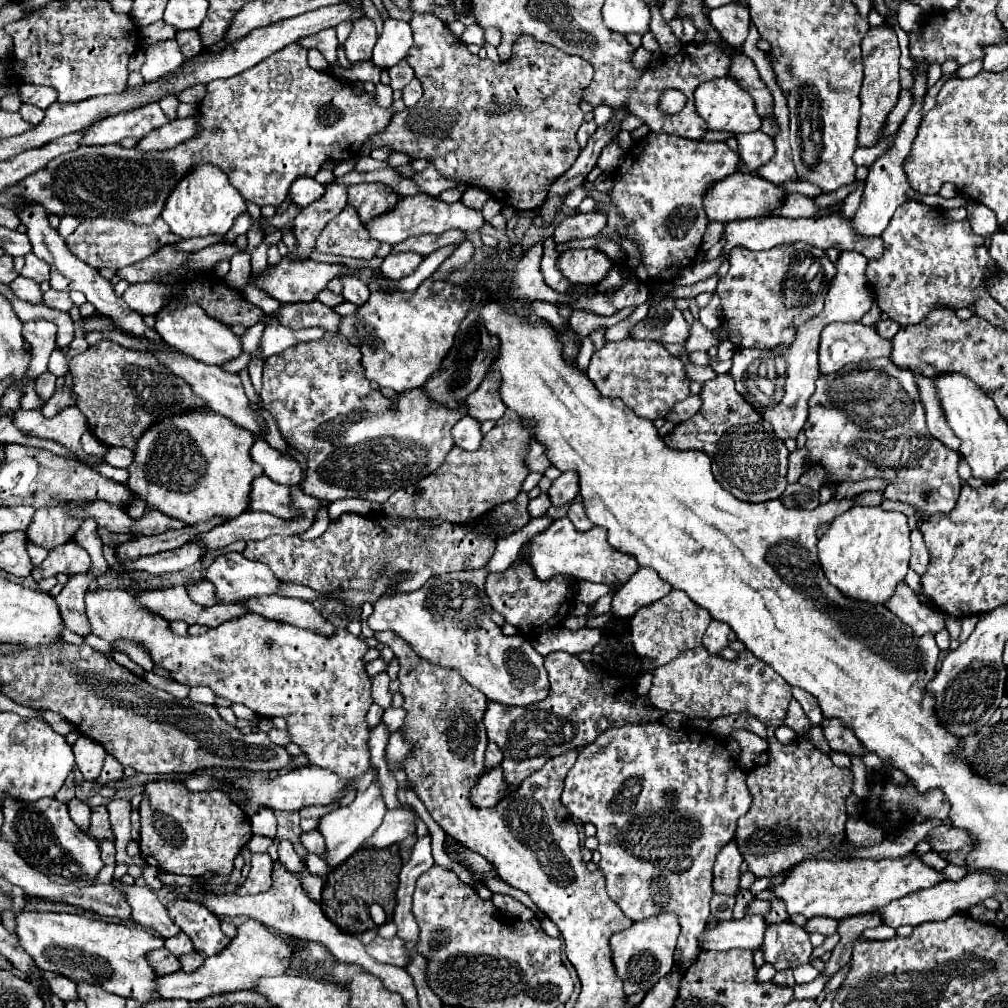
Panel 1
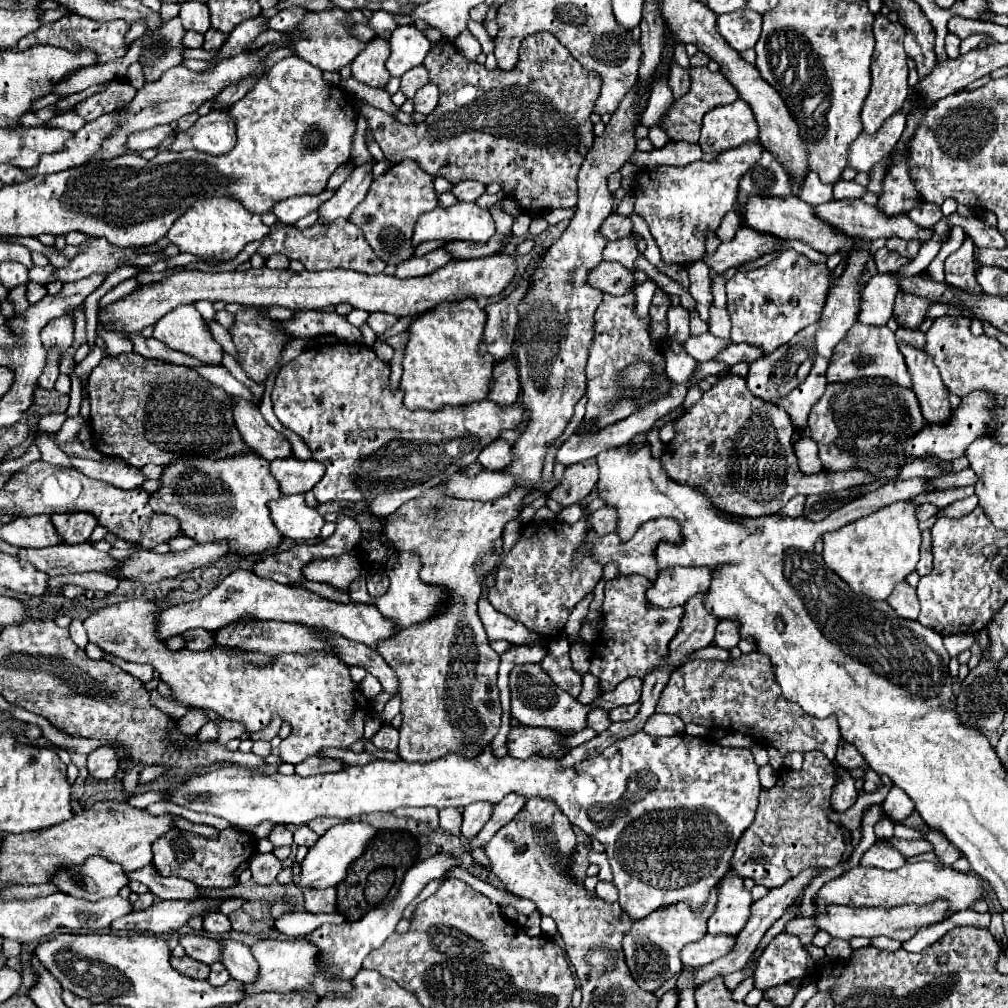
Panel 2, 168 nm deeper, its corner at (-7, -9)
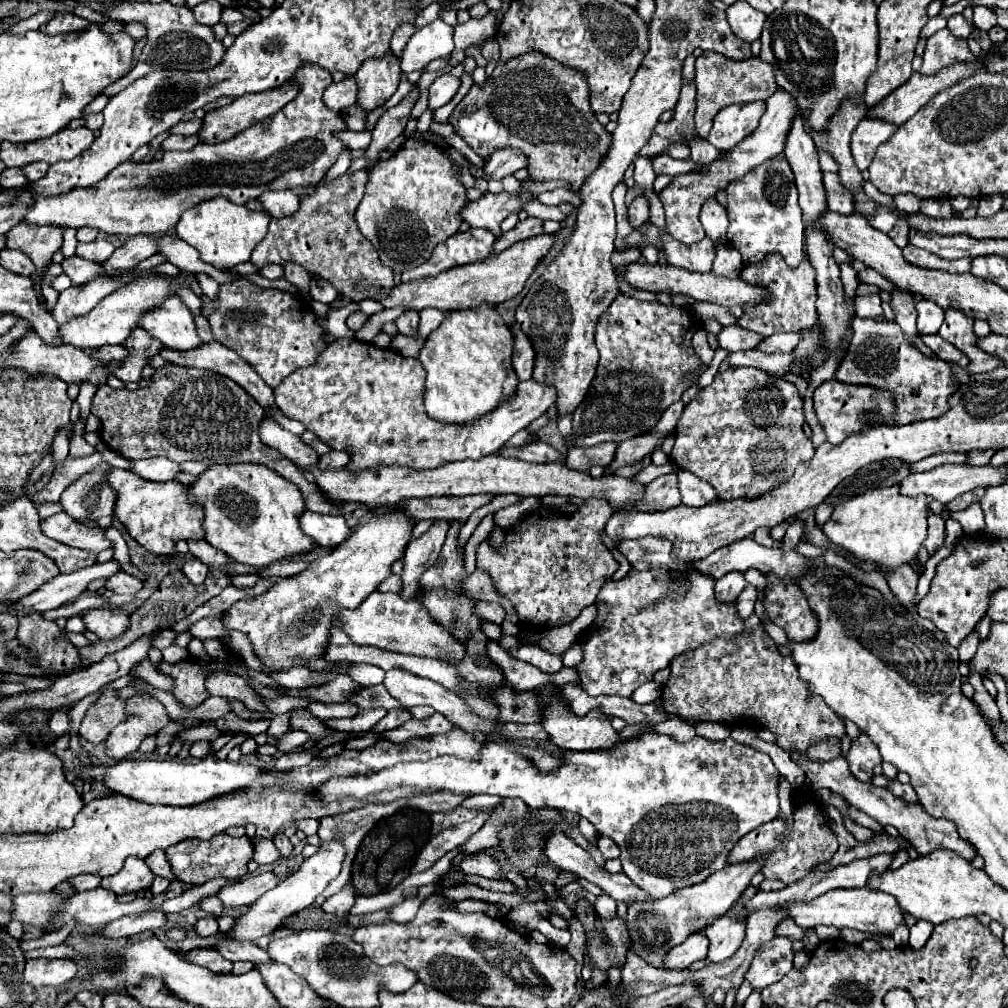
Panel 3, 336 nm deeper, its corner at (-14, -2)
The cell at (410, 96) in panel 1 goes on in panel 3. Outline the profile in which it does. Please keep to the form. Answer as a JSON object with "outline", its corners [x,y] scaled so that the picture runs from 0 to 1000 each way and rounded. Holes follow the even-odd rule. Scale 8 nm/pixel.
{"outline":[[[446,72],[435,76],[435,78],[427,84],[427,92],[425,92],[425,96],[427,96],[427,98],[425,98],[427,108],[433,110],[435,106],[442,104],[442,102],[452,94],[454,86],[456,86],[456,78],[454,78],[454,76],[450,76],[450,74],[446,74]]]}

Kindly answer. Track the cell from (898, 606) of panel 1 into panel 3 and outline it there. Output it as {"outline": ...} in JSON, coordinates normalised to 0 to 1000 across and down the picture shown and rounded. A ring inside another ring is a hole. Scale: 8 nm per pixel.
{"outline":[[[903,561],[889,563],[885,570],[879,570],[879,576],[885,584],[885,588],[895,596],[895,600],[903,602],[909,590],[909,580],[911,580],[911,570],[905,566]]]}

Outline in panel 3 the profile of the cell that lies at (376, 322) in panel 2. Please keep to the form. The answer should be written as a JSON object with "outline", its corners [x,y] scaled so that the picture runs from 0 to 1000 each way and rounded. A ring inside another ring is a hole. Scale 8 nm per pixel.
{"outline":[[[403,309],[401,313],[397,313],[393,316],[393,322],[395,322],[395,328],[399,332],[405,332],[405,334],[411,334],[413,328],[415,328],[415,311],[413,309]]]}

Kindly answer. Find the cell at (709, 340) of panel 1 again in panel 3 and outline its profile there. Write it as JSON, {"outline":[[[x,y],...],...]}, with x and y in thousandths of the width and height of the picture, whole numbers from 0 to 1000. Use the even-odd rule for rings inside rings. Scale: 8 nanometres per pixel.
{"outline":[[[796,328],[792,330],[772,330],[772,332],[766,332],[766,334],[760,334],[752,346],[758,348],[758,350],[784,350],[788,348],[790,340],[794,338],[794,332]]]}

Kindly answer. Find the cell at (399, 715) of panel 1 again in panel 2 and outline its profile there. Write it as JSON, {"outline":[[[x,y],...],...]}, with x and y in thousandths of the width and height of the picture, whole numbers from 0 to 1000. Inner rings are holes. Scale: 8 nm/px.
{"outline":[[[380,718],[376,722],[376,726],[368,732],[370,740],[374,744],[394,744],[394,736],[396,736],[396,724],[390,722],[388,718]]]}

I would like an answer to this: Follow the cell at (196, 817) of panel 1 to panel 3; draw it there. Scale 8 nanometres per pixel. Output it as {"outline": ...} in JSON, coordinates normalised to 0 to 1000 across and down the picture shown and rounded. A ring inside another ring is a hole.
{"outline":[[[218,826],[218,828],[210,830],[208,834],[198,834],[198,832],[179,834],[165,842],[165,850],[167,850],[167,856],[177,874],[188,876],[188,878],[202,878],[204,874],[214,872],[214,870],[224,870],[224,872],[242,870],[246,866],[244,858],[250,852],[250,844],[252,844],[252,840],[246,830],[232,832],[224,826]]]}

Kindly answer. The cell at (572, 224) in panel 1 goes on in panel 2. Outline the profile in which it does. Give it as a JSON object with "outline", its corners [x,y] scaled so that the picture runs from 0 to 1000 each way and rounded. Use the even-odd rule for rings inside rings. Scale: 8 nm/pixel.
{"outline":[[[606,212],[598,222],[596,222],[596,234],[602,238],[614,238],[614,236],[622,236],[626,232],[626,218],[622,214],[614,214],[614,212]]]}

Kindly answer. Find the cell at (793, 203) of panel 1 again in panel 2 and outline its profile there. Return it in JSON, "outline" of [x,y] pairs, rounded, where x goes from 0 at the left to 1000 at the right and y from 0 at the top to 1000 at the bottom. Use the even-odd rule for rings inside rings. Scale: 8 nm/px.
{"outline":[[[838,196],[838,198],[824,198],[824,200],[818,200],[814,204],[807,204],[807,212],[811,212],[811,216],[814,216],[816,220],[828,224],[828,228],[834,228],[836,232],[840,234],[858,234],[862,238],[870,238],[870,236],[882,236],[882,234],[892,234],[896,238],[922,238],[926,228],[924,226],[912,226],[908,220],[902,218],[902,214],[894,212],[894,214],[878,214],[874,212],[868,204],[862,204],[858,202],[856,198],[850,198],[850,196]]]}

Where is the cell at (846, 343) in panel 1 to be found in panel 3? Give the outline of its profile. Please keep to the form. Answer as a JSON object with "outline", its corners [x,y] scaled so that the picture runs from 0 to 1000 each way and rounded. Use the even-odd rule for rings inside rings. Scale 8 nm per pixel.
{"outline":[[[849,314],[845,318],[845,326],[847,334],[829,368],[829,376],[835,380],[863,382],[885,390],[889,408],[885,414],[869,414],[869,422],[901,422],[907,418],[929,416],[940,408],[940,394],[950,386],[950,378],[946,376],[940,360],[931,354],[919,354],[905,344],[887,318],[869,320],[867,316]]]}

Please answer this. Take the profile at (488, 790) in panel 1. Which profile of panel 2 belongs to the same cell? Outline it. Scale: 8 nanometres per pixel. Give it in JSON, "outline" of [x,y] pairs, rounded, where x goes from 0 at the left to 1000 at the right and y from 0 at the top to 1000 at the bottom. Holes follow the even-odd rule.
{"outline":[[[471,796],[471,798],[465,798],[461,800],[459,804],[459,819],[457,819],[457,825],[463,829],[463,831],[471,831],[475,827],[475,823],[481,819],[481,815],[485,813],[485,808],[489,808],[491,798],[485,798],[485,796]]]}

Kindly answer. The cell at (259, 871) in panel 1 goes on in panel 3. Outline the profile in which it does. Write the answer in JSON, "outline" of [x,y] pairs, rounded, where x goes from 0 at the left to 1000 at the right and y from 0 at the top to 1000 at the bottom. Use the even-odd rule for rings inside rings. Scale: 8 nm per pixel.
{"outline":[[[276,826],[270,834],[272,834],[272,838],[276,840],[276,844],[278,844],[280,852],[288,850],[288,846],[290,846],[290,836],[288,836],[288,832],[286,832],[282,826]]]}

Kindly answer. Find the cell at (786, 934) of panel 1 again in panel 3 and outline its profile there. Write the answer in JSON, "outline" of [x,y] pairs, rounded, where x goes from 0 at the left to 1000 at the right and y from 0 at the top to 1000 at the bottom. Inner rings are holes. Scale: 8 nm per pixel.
{"outline":[[[768,930],[754,938],[744,961],[738,965],[738,971],[746,977],[746,981],[754,983],[774,973],[786,961],[786,951],[786,934],[780,930]]]}

